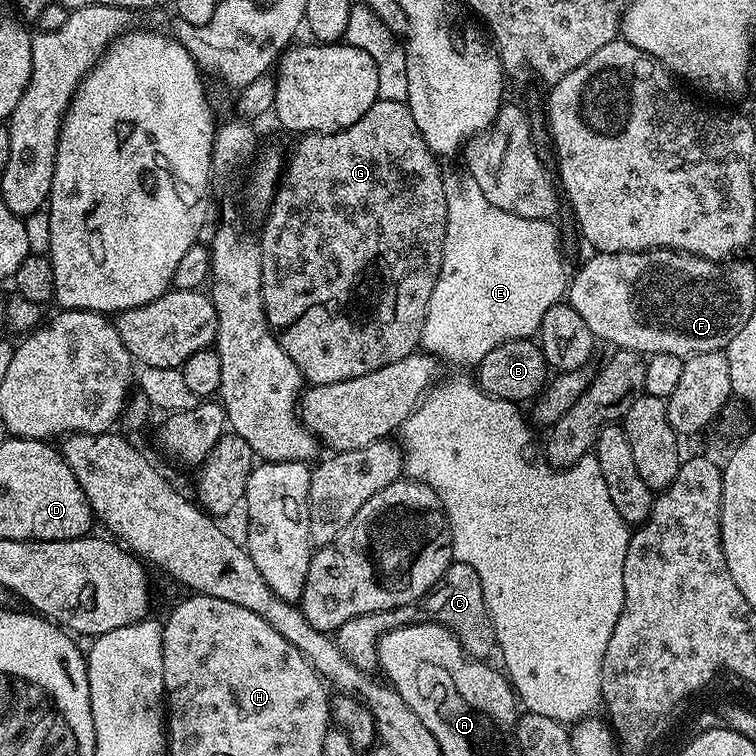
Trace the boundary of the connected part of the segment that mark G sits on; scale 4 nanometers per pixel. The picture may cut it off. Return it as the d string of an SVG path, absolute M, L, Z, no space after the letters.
M377 98L374 106L370 106L370 110L366 110L366 114L362 114L362 118L358 118L358 122L354 122L354 126L350 126L346 130L338 130L337 132L309 132L301 135L297 140L300 141L297 142L292 156L290 152L290 155L287 157L286 167L276 189L276 197L273 198L272 204L263 217L263 220L265 219L264 229L258 232L258 243L260 245L260 253L262 254L262 302L264 303L264 313L268 319L268 327L275 332L276 340L282 346L282 350L286 350L286 354L290 354L290 362L294 362L294 366L298 366L298 370L304 375L305 381L309 385L346 382L346 378L362 378L362 374L370 374L370 370L378 370L390 362L398 362L398 358L406 358L411 352L417 351L420 348L422 326L426 322L426 310L430 306L430 294L434 294L434 286L438 282L440 263L442 262L444 243L446 242L448 188L446 183L444 184L443 174L440 173L441 161L432 153L430 146L426 146L426 142L422 138L422 130L418 130L418 122L414 122L414 114L410 114L407 103L402 101L386 101Z

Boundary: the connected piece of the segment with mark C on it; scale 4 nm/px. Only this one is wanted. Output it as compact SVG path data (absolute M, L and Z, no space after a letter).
M453 562L448 567L446 574L442 574L440 581L424 597L421 604L407 604L394 610L371 612L350 618L350 622L336 629L334 639L349 662L365 670L372 670L377 667L376 644L384 633L400 627L401 624L418 624L423 620L449 628L473 660L487 661L488 655L497 651L494 626L488 613L486 598L482 594L482 582L478 573L474 571L474 566L466 566L459 562Z

